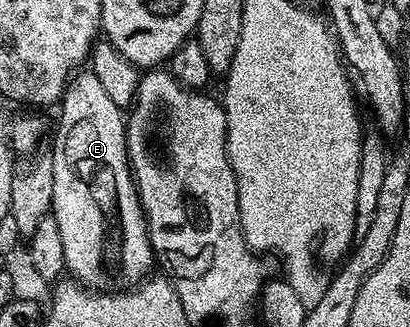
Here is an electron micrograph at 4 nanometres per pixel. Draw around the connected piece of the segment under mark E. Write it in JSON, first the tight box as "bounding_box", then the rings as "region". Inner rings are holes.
{"bounding_box":[49,70,157,292],"region":[[[89,70],[80,71],[68,80],[57,111],[59,122],[53,140],[53,152],[49,154],[53,166],[51,215],[61,232],[65,269],[92,292],[126,292],[134,289],[152,275],[151,267],[156,267],[157,261],[128,162],[124,113]]]}

